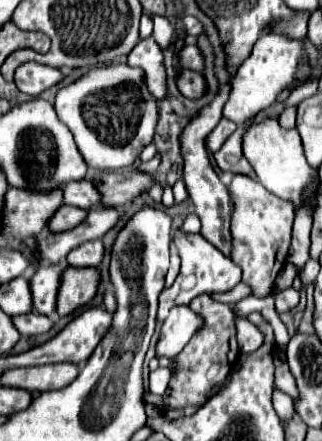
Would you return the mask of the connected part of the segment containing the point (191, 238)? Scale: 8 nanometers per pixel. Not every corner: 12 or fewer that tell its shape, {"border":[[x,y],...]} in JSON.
{"border":[[177,230],[181,272],[159,320],[199,294],[229,292],[241,268],[201,234]]}

